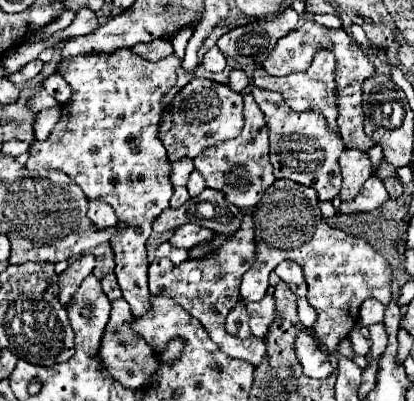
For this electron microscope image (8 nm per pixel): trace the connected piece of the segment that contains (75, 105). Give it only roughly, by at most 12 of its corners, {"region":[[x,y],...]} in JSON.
{"region":[[64,58],[26,168],[108,202],[116,276],[152,308],[146,240],[172,196],[162,98],[180,58]]}

